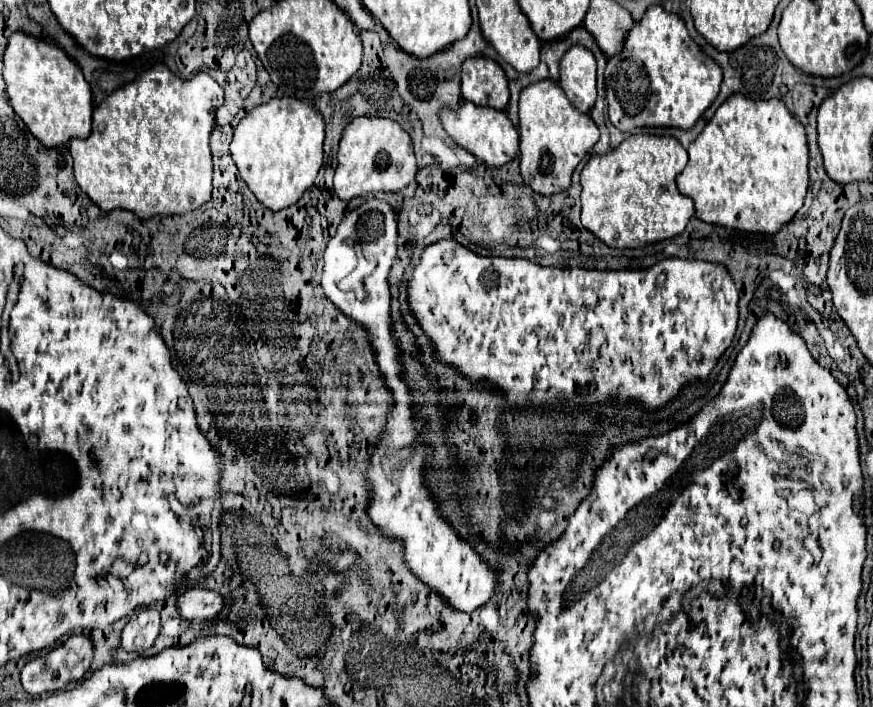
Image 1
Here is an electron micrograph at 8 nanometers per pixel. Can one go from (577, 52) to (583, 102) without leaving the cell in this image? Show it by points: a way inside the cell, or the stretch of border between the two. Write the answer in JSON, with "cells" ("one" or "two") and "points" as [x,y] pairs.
{"cells":"one","points":[[571,74],[572,85],[584,101]]}

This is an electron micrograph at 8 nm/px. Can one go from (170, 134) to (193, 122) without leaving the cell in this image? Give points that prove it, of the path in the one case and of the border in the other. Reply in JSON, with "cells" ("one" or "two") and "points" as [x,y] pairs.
{"cells":"one","points":[[182,127]]}

